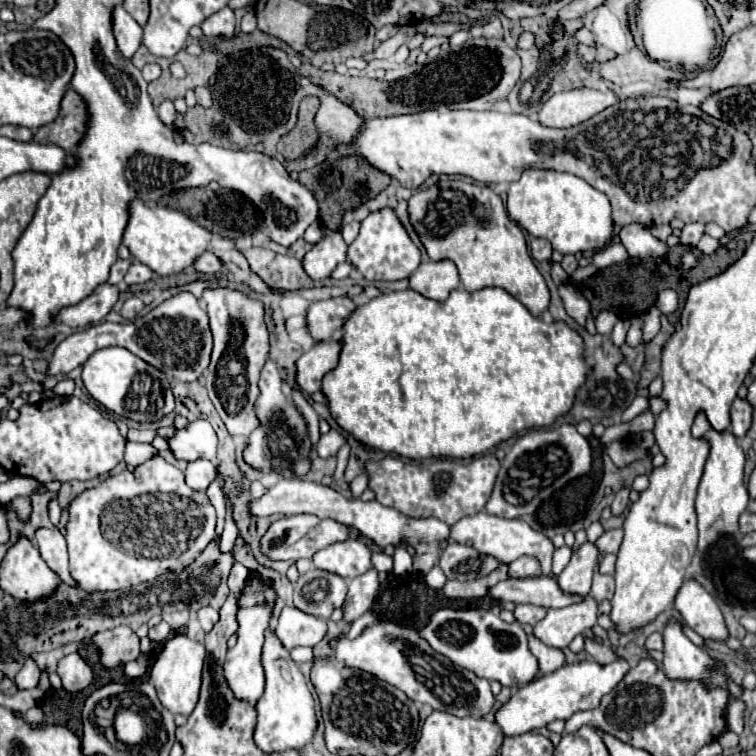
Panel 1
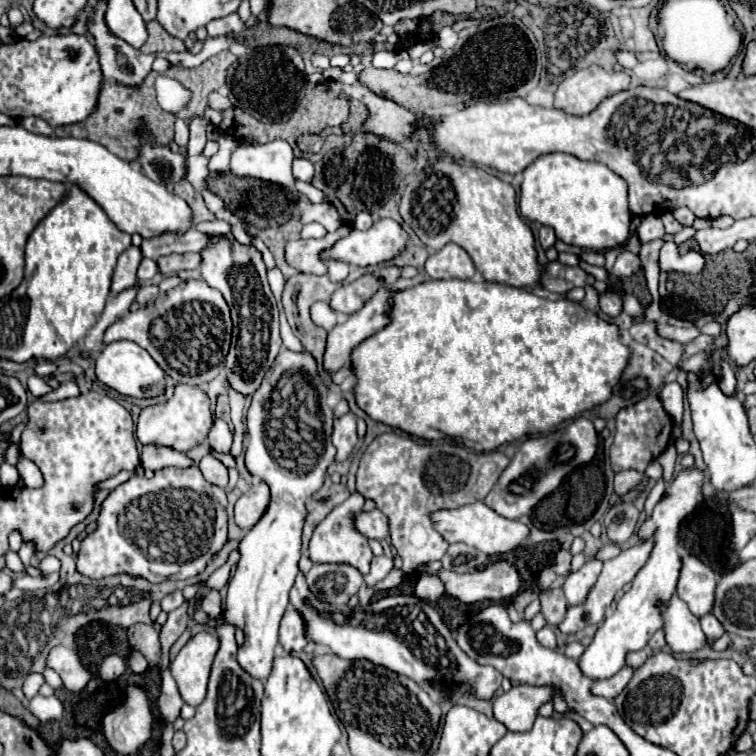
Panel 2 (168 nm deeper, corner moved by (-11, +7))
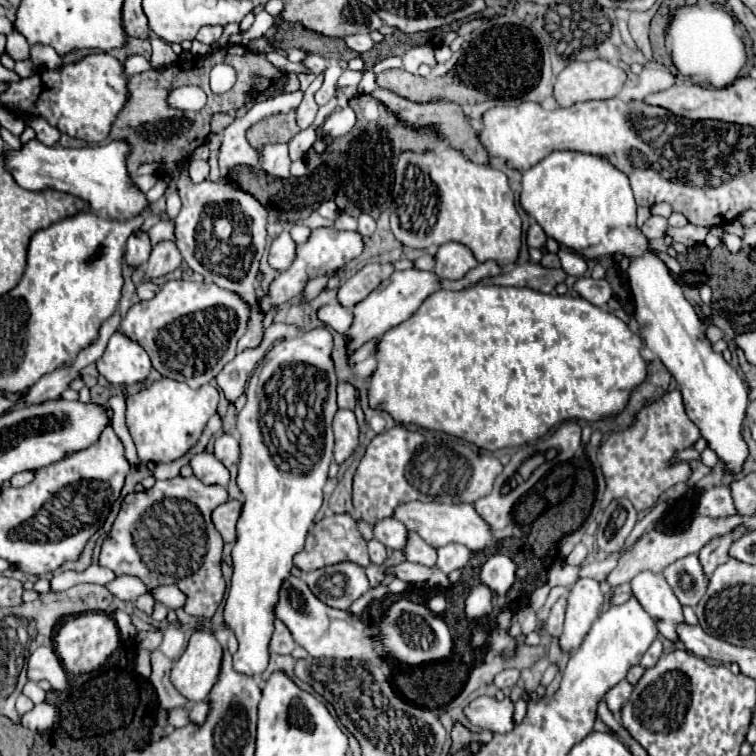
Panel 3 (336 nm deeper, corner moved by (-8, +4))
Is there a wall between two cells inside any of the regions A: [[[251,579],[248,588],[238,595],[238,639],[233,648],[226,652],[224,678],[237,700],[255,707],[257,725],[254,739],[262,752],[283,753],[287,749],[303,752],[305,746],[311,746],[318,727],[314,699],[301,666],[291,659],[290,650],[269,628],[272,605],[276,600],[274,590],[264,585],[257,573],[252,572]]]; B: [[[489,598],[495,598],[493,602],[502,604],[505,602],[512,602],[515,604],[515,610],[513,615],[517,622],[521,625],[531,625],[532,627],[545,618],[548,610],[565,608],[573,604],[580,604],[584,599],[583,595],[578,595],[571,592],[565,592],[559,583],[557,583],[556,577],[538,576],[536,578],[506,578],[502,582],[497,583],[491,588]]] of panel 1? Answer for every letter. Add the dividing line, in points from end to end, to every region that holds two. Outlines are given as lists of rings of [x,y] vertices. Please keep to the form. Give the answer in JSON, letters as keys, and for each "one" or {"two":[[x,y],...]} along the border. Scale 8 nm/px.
{"A":{"two":[[268,627],[263,633],[263,645],[261,648],[261,665],[265,682],[255,706]]},"B":{"two":[[515,605],[530,603],[543,607],[547,611]]}}

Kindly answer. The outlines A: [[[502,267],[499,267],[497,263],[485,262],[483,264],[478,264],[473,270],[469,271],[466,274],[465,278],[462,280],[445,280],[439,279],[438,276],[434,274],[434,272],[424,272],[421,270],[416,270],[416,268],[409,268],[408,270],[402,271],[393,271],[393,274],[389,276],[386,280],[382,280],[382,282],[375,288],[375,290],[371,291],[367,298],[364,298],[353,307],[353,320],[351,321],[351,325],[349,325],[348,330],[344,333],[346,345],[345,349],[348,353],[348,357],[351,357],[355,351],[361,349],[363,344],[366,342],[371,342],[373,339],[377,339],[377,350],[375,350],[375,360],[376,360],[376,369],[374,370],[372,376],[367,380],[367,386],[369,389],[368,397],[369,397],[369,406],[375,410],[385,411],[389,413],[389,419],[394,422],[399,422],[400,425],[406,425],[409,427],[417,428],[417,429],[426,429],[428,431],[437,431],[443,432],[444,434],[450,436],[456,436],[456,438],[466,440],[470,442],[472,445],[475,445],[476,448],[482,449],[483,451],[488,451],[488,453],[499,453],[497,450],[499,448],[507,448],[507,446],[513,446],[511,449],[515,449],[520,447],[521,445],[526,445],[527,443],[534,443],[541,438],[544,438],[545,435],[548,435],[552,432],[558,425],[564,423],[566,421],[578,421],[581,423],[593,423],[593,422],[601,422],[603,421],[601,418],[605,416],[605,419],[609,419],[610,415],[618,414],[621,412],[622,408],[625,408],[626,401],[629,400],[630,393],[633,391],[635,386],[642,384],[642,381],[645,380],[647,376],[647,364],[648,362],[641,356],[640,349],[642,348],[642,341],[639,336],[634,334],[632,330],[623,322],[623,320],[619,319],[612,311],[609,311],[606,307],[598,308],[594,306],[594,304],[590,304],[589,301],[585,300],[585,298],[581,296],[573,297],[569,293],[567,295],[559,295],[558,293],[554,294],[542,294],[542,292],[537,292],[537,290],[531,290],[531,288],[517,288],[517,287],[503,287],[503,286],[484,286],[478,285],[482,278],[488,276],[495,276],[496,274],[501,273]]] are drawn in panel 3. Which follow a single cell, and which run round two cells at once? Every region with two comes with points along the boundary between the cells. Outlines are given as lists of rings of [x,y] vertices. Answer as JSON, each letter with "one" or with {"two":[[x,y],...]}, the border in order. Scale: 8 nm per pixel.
{"A":{"two":[[477,285],[461,289],[435,289],[408,317],[387,329],[377,339]]}}

